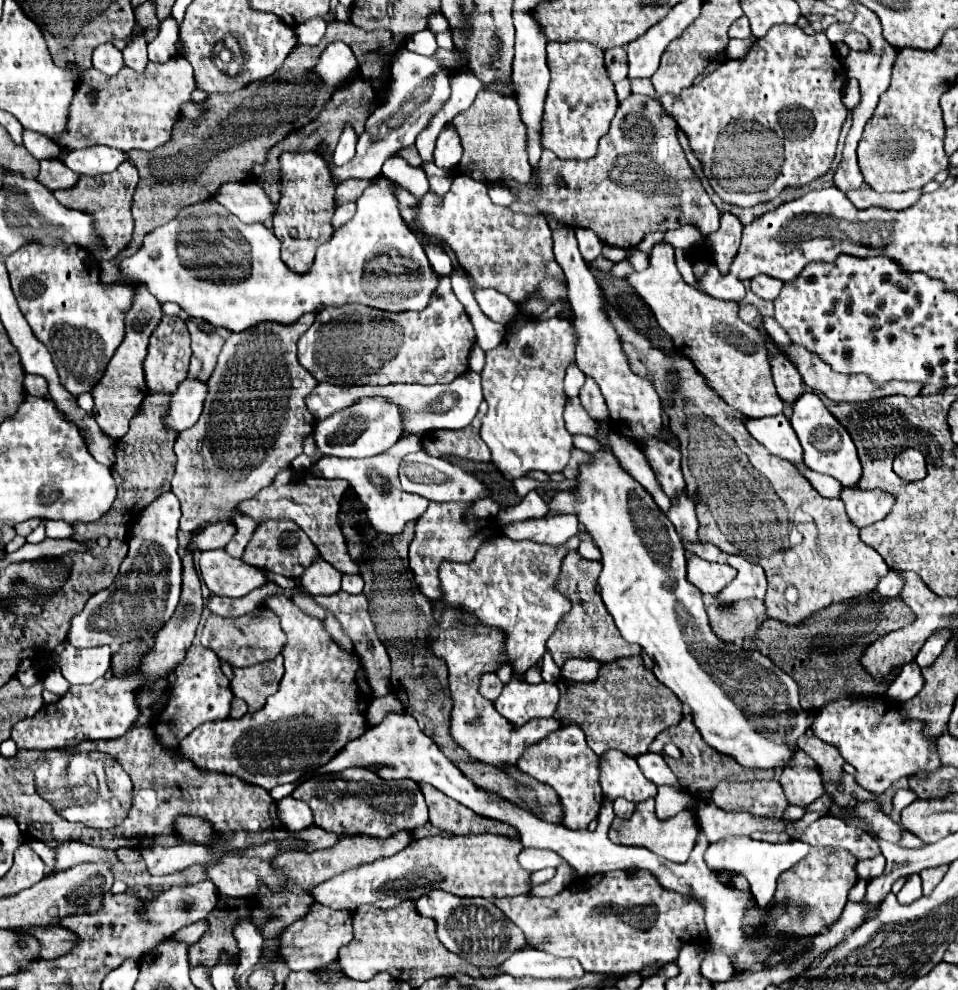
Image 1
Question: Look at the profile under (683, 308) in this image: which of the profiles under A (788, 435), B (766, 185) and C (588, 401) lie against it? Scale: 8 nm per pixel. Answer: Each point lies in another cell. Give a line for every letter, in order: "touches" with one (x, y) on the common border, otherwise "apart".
A: touches (765, 416)
B: apart
C: apart

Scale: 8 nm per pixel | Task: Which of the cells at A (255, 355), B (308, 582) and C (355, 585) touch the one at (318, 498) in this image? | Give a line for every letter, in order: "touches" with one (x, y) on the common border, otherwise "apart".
A: touches (263, 488)
B: touches (331, 564)
C: touches (351, 573)

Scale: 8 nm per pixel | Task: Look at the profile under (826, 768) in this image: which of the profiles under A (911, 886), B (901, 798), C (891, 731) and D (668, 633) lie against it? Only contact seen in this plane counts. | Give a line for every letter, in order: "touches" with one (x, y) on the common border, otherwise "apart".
A: apart
B: apart
C: touches (830, 745)
D: touches (798, 740)

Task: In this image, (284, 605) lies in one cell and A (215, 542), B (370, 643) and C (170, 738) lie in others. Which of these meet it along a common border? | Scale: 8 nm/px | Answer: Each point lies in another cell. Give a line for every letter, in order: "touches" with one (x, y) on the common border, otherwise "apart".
A: apart
B: touches (365, 672)
C: touches (198, 726)

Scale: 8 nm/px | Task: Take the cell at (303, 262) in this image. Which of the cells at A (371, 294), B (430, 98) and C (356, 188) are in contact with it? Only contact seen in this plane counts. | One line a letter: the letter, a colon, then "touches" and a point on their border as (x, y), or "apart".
A: touches (283, 260)
B: touches (330, 177)
C: touches (333, 197)

